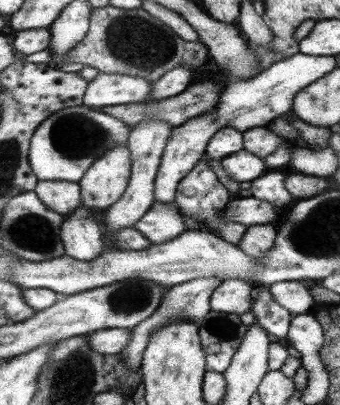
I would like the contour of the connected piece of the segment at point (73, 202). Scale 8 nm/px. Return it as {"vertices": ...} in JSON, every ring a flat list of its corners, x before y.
{"vertices":[[40,181,33,189,44,205,57,214,70,214,81,205,80,184,65,181]]}

